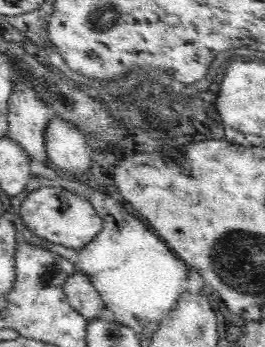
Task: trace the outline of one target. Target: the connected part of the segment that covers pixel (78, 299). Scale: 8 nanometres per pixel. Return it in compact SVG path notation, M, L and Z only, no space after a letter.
M76 272L64 284L68 303L88 320L101 319L107 315L102 296L84 272Z

